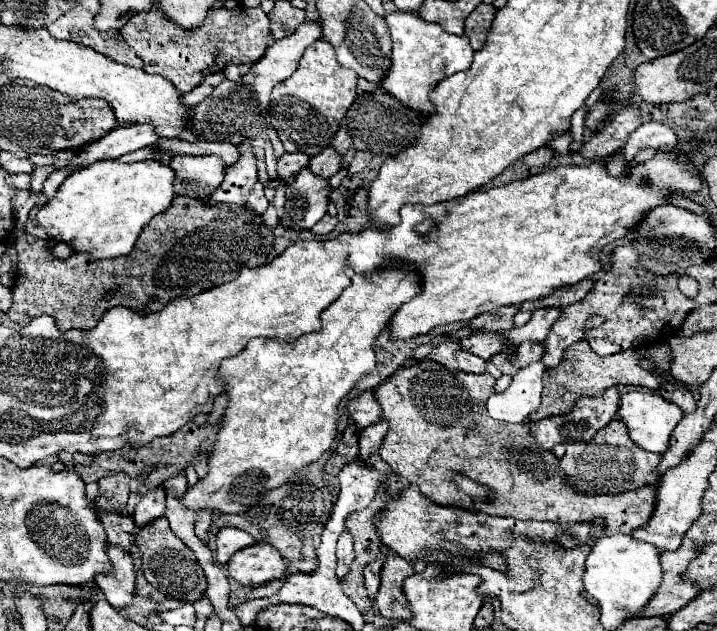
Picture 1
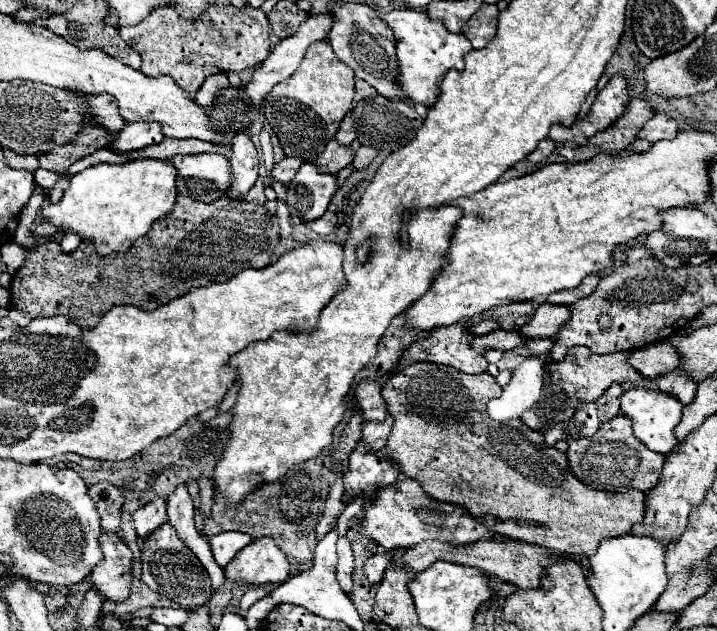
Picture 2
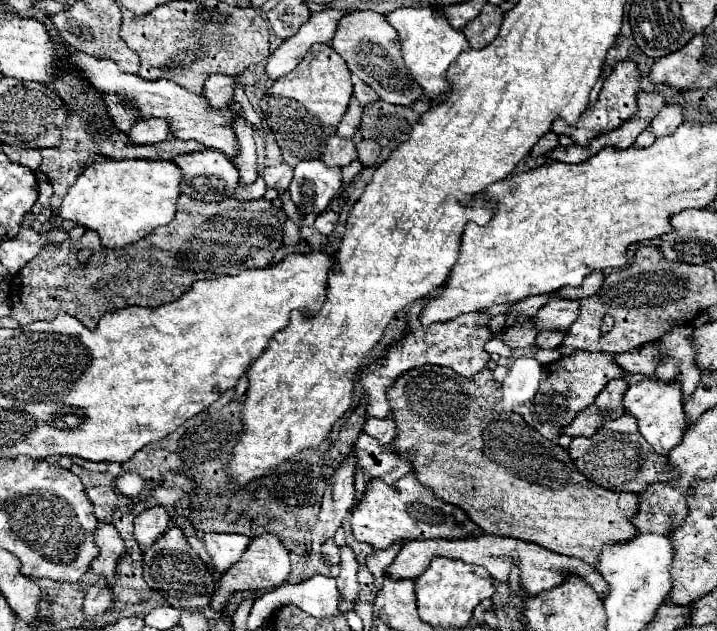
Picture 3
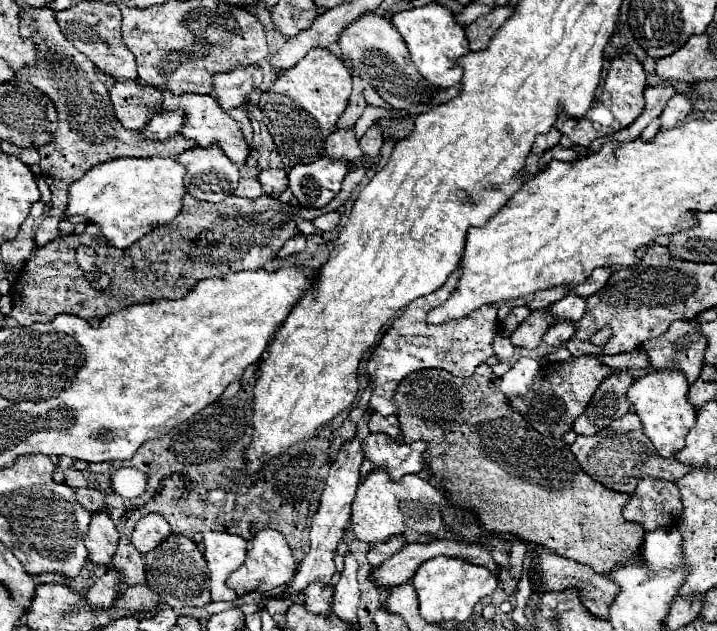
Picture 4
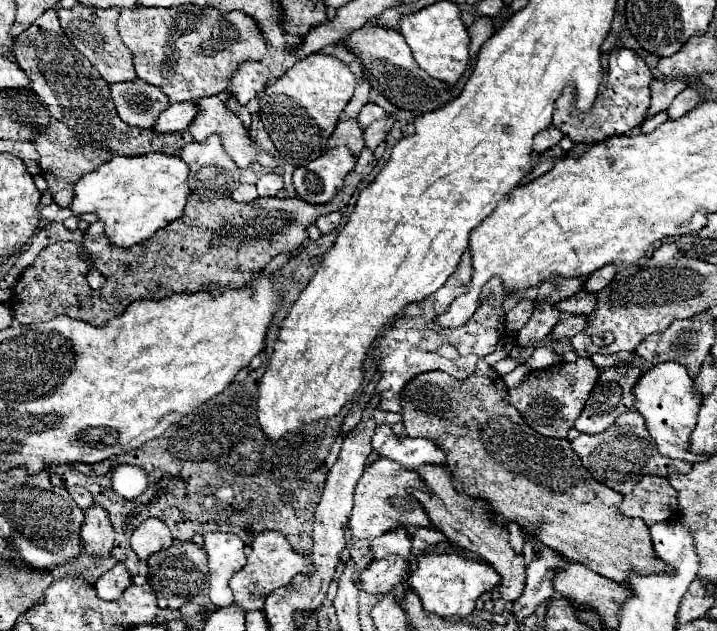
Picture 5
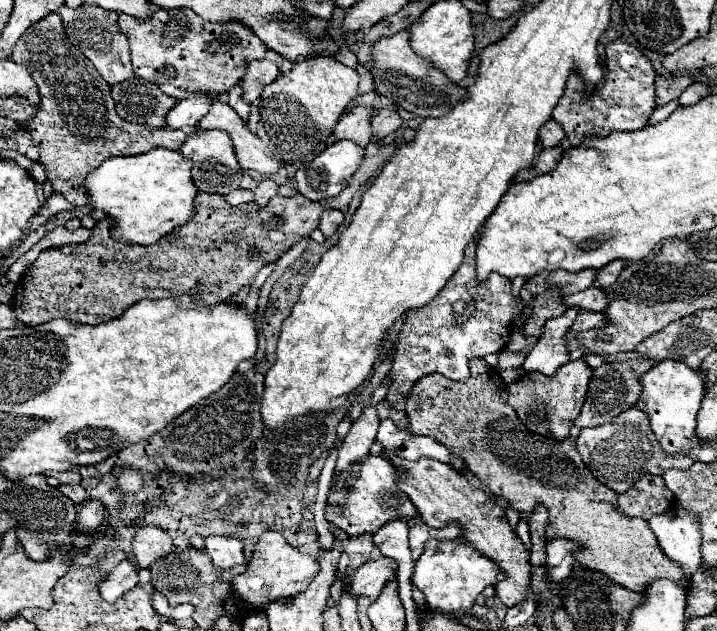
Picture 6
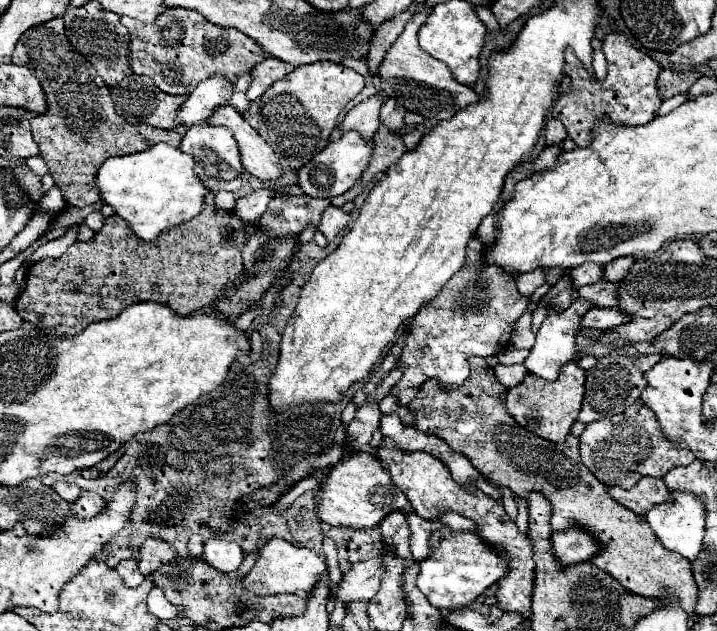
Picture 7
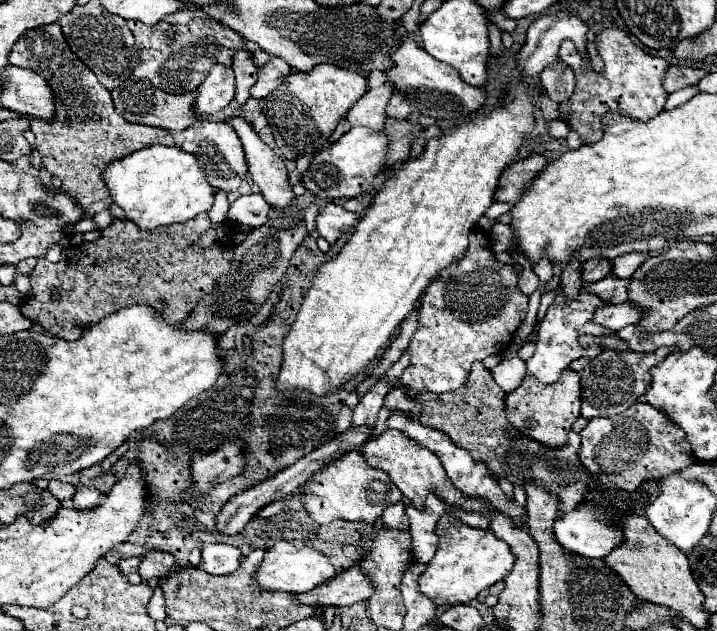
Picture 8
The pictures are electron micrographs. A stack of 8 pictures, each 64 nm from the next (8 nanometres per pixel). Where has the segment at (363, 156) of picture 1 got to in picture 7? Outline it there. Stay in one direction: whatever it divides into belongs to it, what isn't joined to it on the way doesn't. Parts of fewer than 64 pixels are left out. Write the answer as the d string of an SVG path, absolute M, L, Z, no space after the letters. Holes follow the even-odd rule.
M388 98L384 102L384 108L380 110L380 122L386 124L392 130L402 130L404 128L404 116L406 116L406 108L398 104L396 98Z

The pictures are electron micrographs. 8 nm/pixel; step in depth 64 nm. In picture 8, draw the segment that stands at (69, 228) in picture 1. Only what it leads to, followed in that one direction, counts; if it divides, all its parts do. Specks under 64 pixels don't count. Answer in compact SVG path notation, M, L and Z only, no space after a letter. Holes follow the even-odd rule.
M148 146L122 160L116 160L106 168L104 182L108 184L108 190L110 190L110 196L114 198L114 202L126 212L128 220L138 224L142 230L154 230L158 226L192 220L200 212L208 212L212 208L214 194L216 194L216 190L206 180L204 172L198 164L198 158L194 154L184 152L178 146Z

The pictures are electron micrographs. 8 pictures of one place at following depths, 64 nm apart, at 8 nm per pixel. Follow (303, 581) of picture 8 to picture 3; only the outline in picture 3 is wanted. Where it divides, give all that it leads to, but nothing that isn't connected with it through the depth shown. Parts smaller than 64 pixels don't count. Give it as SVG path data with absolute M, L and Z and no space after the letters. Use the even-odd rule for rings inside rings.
M264 532L270 534L270 538L266 536L258 536L250 542L250 546L246 548L242 560L238 564L234 564L224 576L221 576L221 586L212 595L209 607L216 613L223 615L224 608L228 604L230 595L240 590L272 590L278 588L280 584L284 584L290 576L290 558L288 558L288 550L284 548L282 540L272 534L272 532Z

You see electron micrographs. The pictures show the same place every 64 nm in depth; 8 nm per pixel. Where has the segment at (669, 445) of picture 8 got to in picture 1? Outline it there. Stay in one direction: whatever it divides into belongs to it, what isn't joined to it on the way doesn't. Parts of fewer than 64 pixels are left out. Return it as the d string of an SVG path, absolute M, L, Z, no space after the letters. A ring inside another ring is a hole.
M614 418L612 422L608 422L600 432L596 432L596 436L592 440L568 444L566 454L560 460L560 466L562 466L568 482L574 484L584 494L620 494L626 490L636 490L636 488L642 488L648 484L656 484L658 482L658 464L660 464L660 454L652 454L652 452L646 452L640 446L636 446L630 440L628 428L620 418Z

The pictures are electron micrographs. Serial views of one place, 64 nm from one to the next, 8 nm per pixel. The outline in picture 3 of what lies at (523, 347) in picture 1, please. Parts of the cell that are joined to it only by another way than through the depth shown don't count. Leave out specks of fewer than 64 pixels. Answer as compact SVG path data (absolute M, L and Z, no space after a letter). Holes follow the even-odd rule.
M542 330L536 338L538 348L558 348L562 344L562 338L566 332L564 330Z

